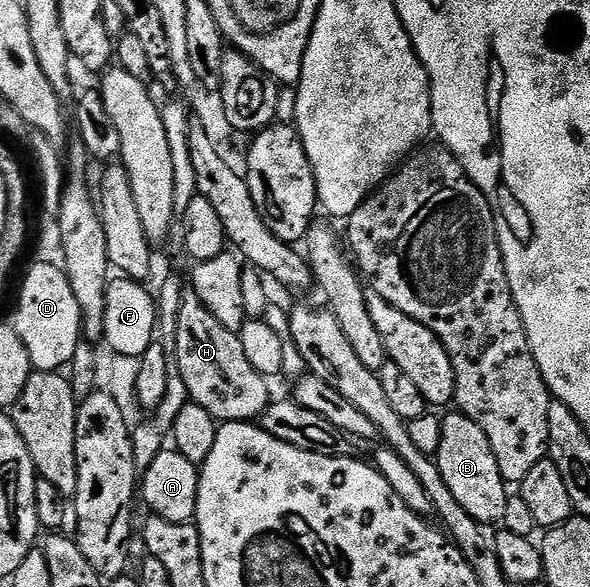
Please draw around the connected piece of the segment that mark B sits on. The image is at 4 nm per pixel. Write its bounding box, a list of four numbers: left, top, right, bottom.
[433,412,509,524]

